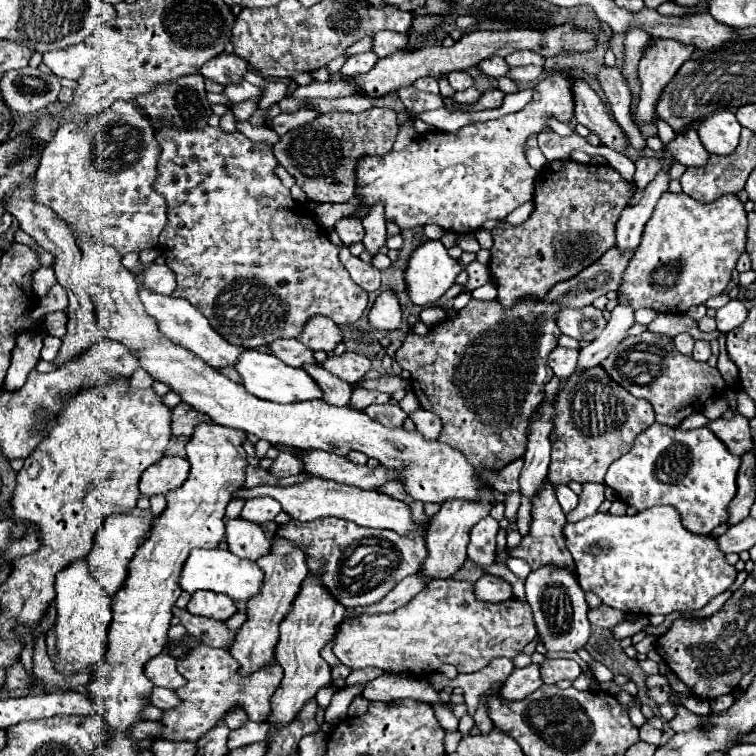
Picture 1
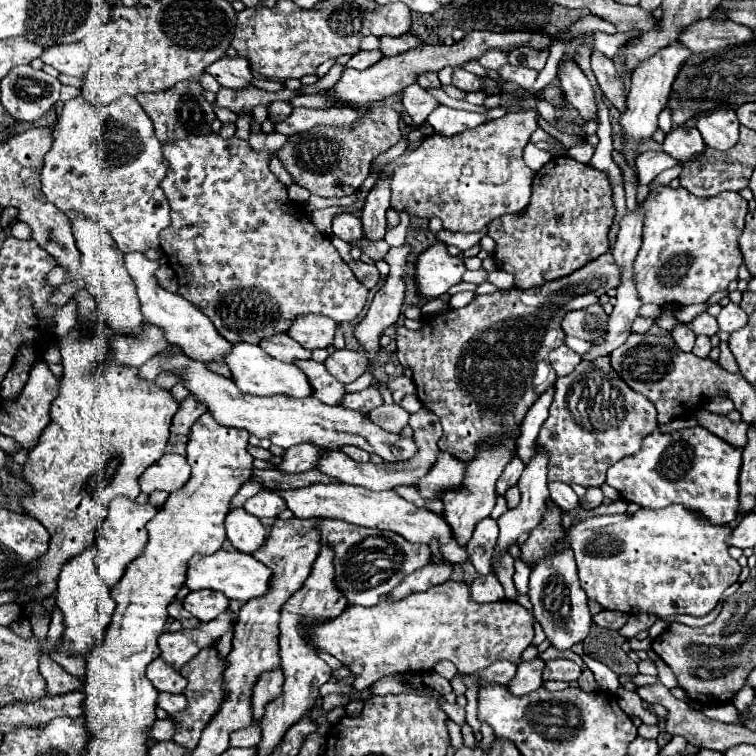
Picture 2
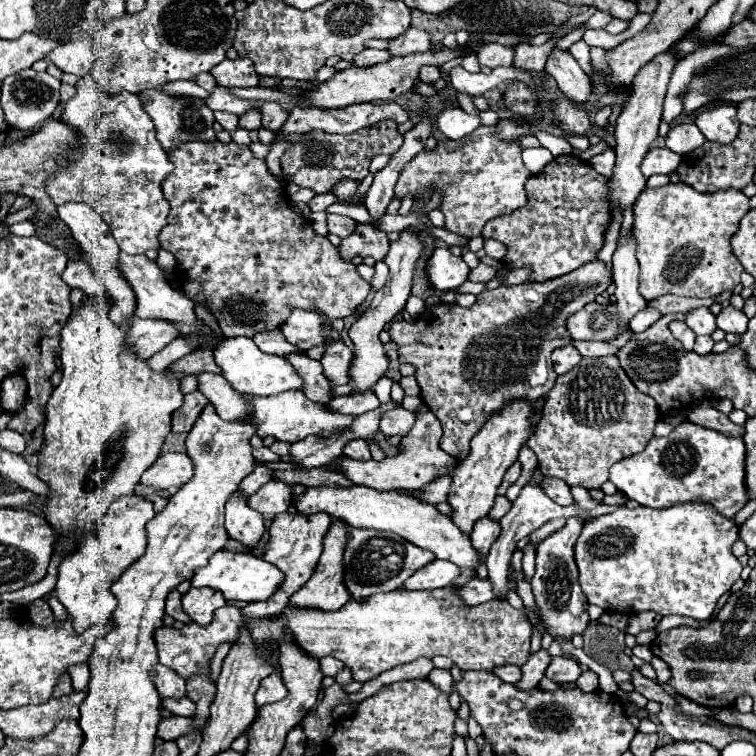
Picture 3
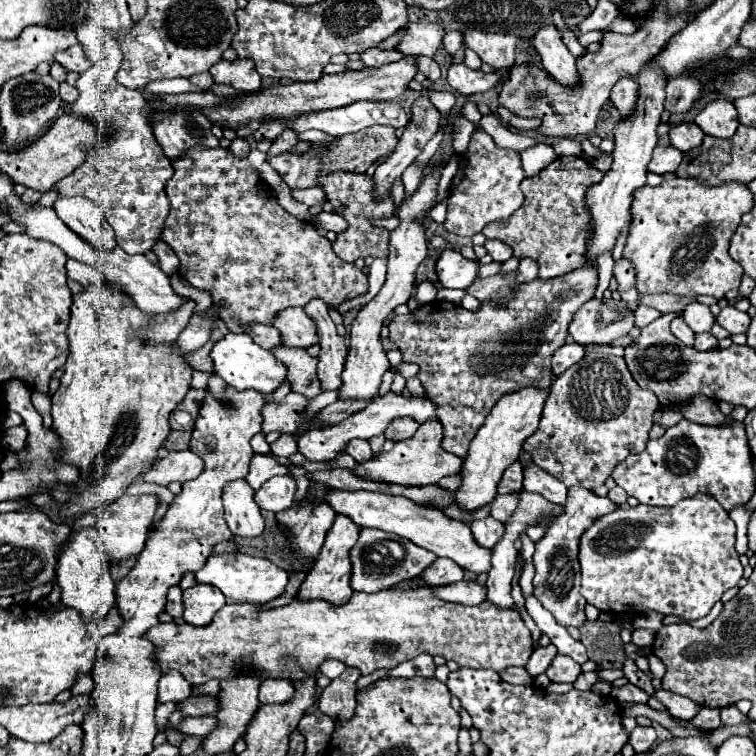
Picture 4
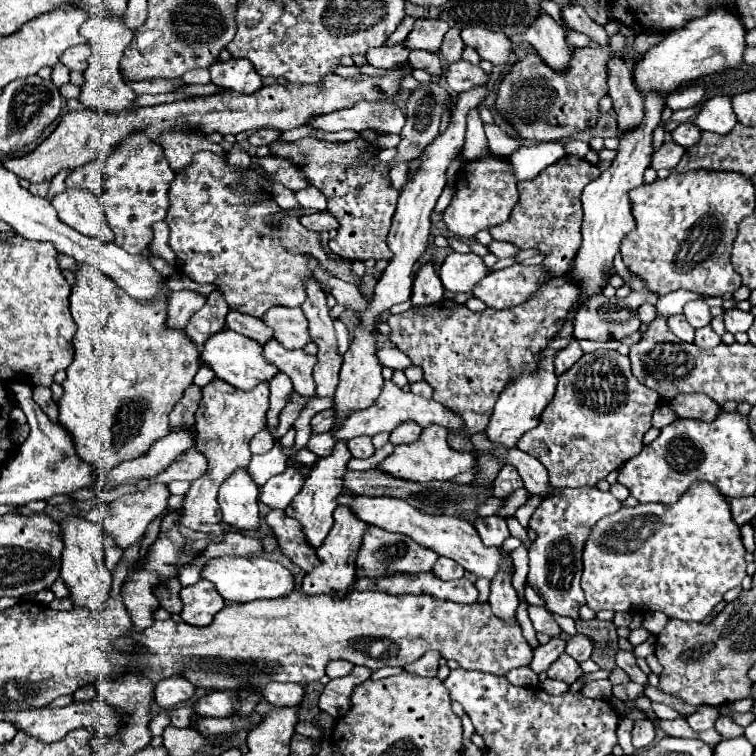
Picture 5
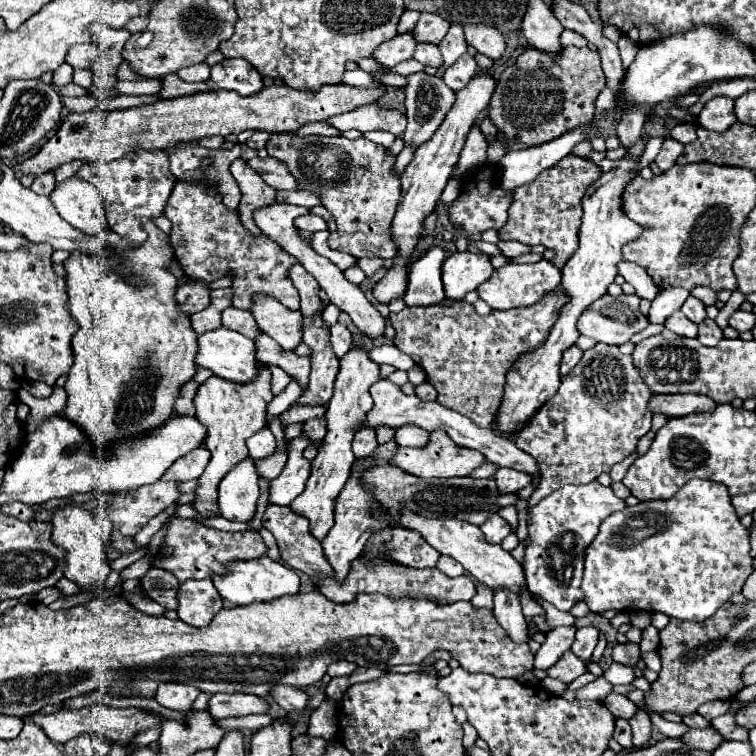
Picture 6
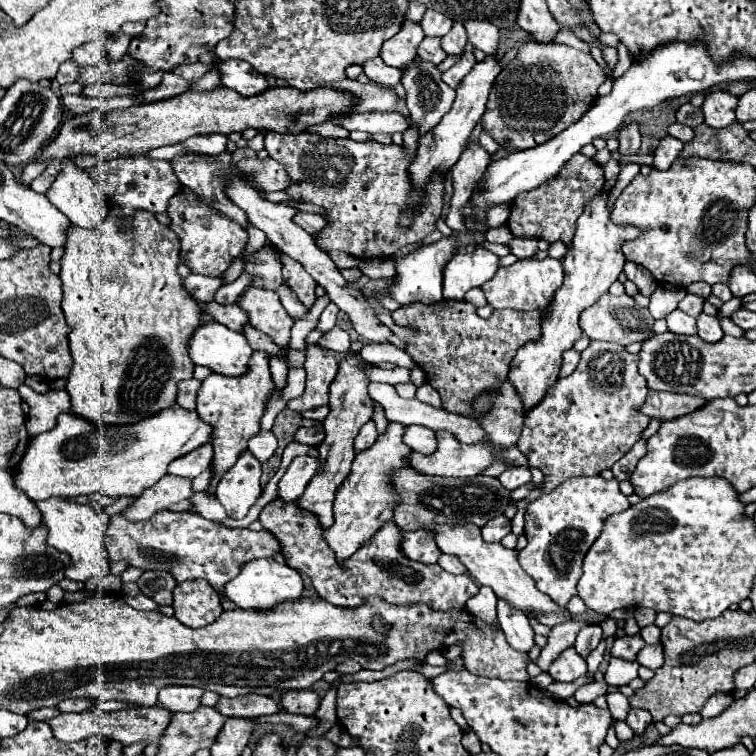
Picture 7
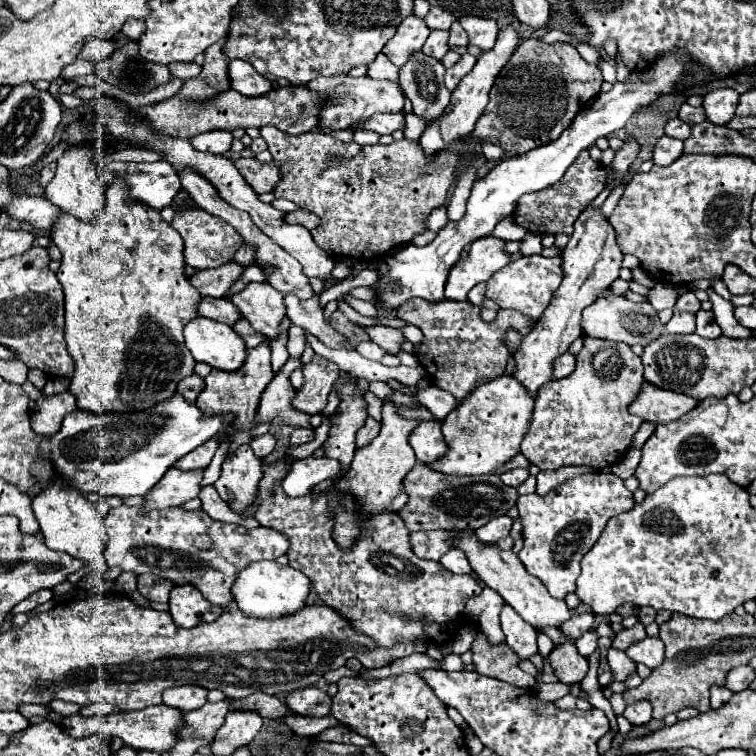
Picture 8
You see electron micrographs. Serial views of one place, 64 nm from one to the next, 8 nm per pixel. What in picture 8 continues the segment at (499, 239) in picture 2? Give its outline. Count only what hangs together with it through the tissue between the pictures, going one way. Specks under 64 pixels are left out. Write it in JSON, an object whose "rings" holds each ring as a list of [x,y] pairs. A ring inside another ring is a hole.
{"rings":[[[584,150],[576,158],[576,162],[566,170],[564,178],[560,182],[556,182],[552,188],[544,188],[540,192],[524,194],[518,200],[514,220],[522,228],[536,232],[536,234],[558,234],[558,232],[572,234],[572,230],[574,230],[572,226],[574,226],[576,218],[604,190],[604,186],[606,186],[606,168],[600,162],[594,162],[590,158],[588,150]]]}

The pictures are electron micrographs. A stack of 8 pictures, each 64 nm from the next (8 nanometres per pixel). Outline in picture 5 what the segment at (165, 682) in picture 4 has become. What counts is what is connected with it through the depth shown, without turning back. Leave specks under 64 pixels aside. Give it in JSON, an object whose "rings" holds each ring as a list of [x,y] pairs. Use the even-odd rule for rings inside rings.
{"rings":[[[170,678],[170,680],[160,680],[154,688],[154,700],[164,706],[176,706],[180,702],[188,702],[196,694],[196,686],[192,686],[188,680],[182,678]]]}

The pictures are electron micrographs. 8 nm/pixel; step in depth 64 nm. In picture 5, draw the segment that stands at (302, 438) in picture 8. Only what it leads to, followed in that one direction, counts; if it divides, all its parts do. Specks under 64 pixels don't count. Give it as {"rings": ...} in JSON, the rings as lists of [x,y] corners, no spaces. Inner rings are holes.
{"rings":[[[324,410],[324,412],[318,412],[312,422],[312,432],[328,432],[332,426],[334,426],[334,410]]]}

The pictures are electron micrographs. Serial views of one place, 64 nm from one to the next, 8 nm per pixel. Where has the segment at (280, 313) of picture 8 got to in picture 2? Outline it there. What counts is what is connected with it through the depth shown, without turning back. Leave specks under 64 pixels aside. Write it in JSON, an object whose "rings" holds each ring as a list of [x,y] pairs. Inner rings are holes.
{"rings":[[[304,314],[292,322],[292,328],[286,334],[300,346],[314,350],[314,348],[328,348],[334,340],[334,330],[336,324],[332,318],[320,314]]]}

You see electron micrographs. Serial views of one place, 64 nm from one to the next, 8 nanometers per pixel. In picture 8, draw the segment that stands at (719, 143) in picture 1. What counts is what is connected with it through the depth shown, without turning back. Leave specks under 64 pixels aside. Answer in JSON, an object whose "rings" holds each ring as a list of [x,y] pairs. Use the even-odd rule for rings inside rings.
{"rings":[[[718,88],[704,96],[704,110],[706,118],[712,124],[726,124],[736,110],[740,94],[734,88]]]}

